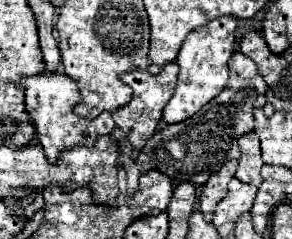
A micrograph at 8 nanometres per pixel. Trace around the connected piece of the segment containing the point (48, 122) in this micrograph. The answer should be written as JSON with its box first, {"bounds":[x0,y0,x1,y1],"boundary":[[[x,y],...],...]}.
{"bounds":[20,72,116,162],"boundary":[[[42,72],[36,76],[24,76],[20,84],[24,86],[26,92],[26,112],[32,118],[38,142],[44,146],[46,158],[50,162],[56,162],[60,150],[64,148],[72,148],[76,144],[92,146],[98,136],[110,134],[116,126],[112,115],[108,112],[102,112],[93,120],[86,120],[72,112],[74,104],[78,104],[78,86],[68,74]]]}

